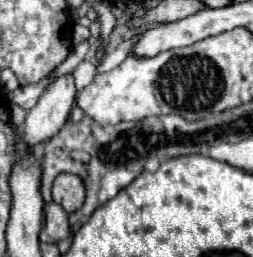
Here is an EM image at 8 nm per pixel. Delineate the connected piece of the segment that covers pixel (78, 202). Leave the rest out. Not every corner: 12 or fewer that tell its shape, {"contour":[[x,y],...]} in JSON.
{"contour":[[61,174],[53,182],[53,202],[67,214],[85,202],[79,176]]}

